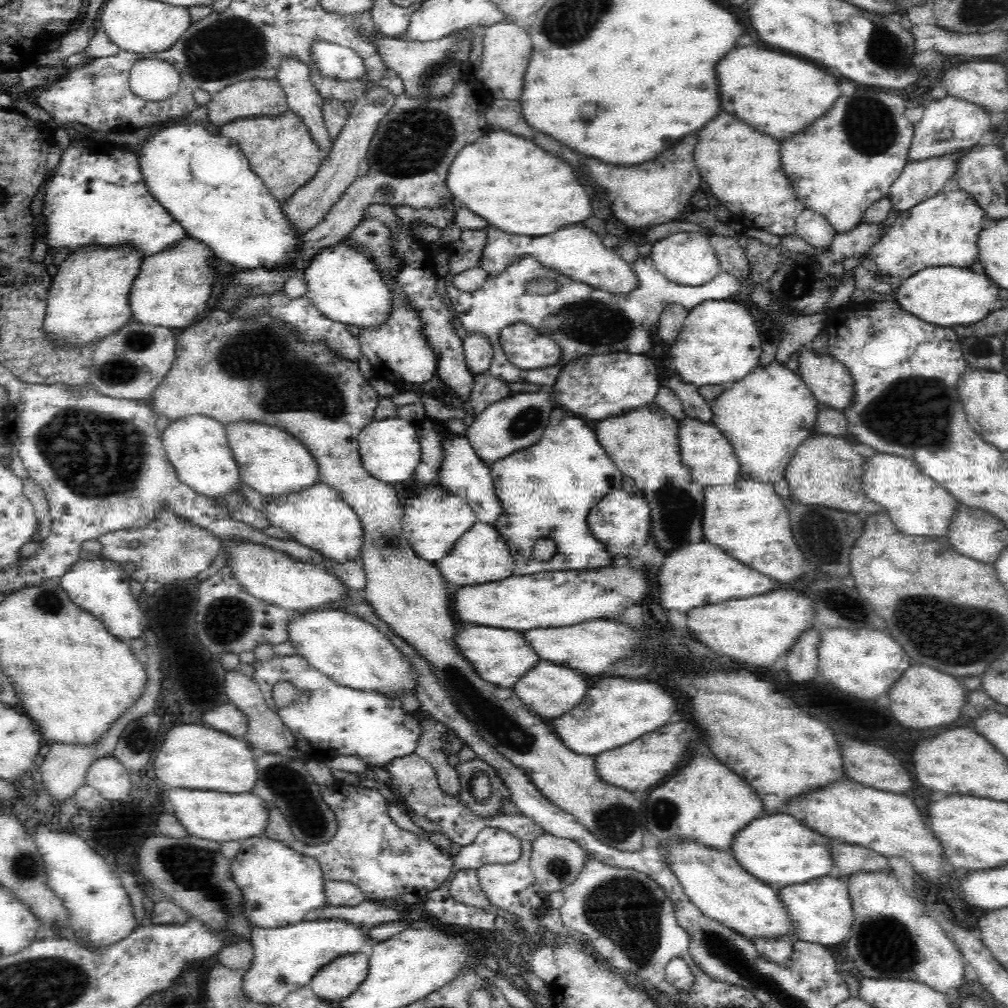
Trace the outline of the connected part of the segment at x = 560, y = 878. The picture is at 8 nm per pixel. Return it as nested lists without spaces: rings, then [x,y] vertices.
[[[548,834],[534,844],[529,867],[538,884],[550,894],[572,887],[588,859],[589,854],[577,842]]]

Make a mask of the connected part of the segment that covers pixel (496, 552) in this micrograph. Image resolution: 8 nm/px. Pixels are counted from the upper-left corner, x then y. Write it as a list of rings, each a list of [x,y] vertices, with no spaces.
[[[476,520],[474,526],[462,534],[451,552],[441,560],[438,569],[446,582],[459,586],[505,579],[513,575],[515,563],[514,555],[510,553],[509,546],[506,545],[506,541],[500,536],[497,528]]]

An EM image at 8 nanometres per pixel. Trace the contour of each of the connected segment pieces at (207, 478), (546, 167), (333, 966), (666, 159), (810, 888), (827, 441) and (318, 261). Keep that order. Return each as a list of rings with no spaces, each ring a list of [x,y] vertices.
[[[190,413],[170,420],[170,424],[159,432],[162,450],[175,468],[182,482],[196,492],[215,498],[230,492],[238,486],[238,467],[232,459],[232,451],[227,443],[225,425],[204,413]]]
[[[498,130],[491,131],[488,136],[481,136],[480,140],[475,140],[458,151],[446,172],[444,185],[446,194],[457,206],[474,212],[498,230],[516,236],[546,236],[570,224],[578,224],[592,214],[584,188],[576,182],[572,170],[564,162],[554,160],[554,156],[520,136]]]
[[[356,952],[339,953],[334,960],[318,968],[309,985],[316,996],[327,1002],[346,998],[366,976],[368,955]]]
[[[690,134],[682,138],[682,142],[672,146],[668,152],[662,152],[658,158],[634,168],[610,168],[606,164],[598,164],[598,160],[588,160],[586,168],[588,174],[600,186],[604,186],[609,200],[613,202],[611,206],[613,215],[634,232],[646,224],[656,226],[676,220],[679,214],[690,210],[692,207],[690,196],[698,190],[700,182],[698,170],[692,160],[694,144],[696,136]]]
[[[824,875],[806,883],[792,884],[778,891],[778,900],[797,940],[823,947],[836,946],[847,940],[853,924],[853,910],[846,883],[841,878]]]
[[[814,436],[805,440],[794,452],[785,470],[790,496],[804,506],[828,506],[846,512],[882,513],[883,508],[866,499],[859,487],[861,456],[852,451],[844,437]]]
[[[336,241],[330,246],[321,248],[303,270],[306,281],[305,298],[312,308],[320,312],[328,320],[345,325],[354,324],[360,329],[369,328],[372,324],[378,324],[380,320],[390,313],[390,291],[384,287],[375,270],[374,263],[362,251],[348,243],[348,241]]]

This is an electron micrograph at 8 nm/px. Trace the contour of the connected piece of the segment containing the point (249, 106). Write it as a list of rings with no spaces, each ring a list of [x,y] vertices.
[[[255,77],[238,80],[226,88],[215,92],[206,104],[209,109],[209,119],[214,125],[225,125],[238,118],[248,116],[274,116],[284,112],[287,105],[287,96],[283,86],[276,77]]]

